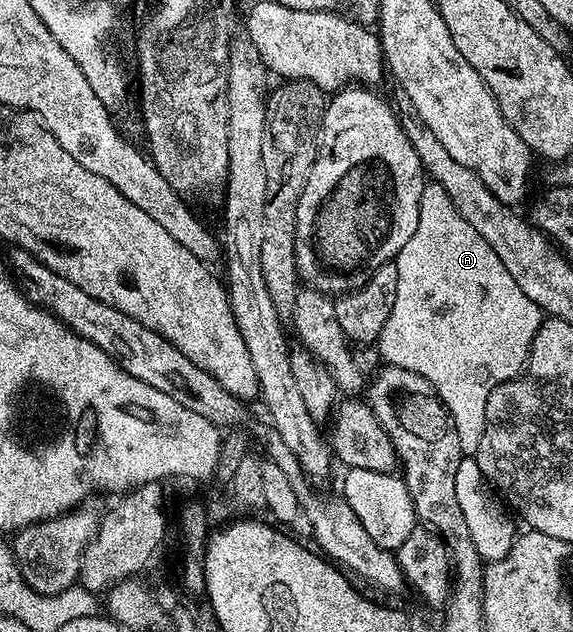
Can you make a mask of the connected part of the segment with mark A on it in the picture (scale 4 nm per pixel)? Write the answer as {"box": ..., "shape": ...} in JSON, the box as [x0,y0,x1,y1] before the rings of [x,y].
{"box":[377,181,544,457],"shape":[[[433,181],[423,182],[422,196],[420,197],[420,207],[418,209],[418,220],[416,221],[416,231],[400,249],[397,260],[398,280],[396,281],[396,301],[392,305],[392,313],[388,313],[388,321],[384,321],[384,329],[378,335],[377,349],[381,358],[391,367],[408,369],[412,373],[418,373],[424,377],[436,389],[436,393],[441,397],[442,404],[448,409],[452,421],[456,425],[456,437],[460,437],[460,449],[463,456],[473,457],[478,451],[480,437],[484,437],[484,425],[486,424],[486,402],[494,387],[507,383],[509,379],[515,378],[525,368],[526,358],[530,355],[530,346],[540,329],[544,318],[544,312],[524,295],[523,290],[516,281],[512,279],[500,257],[492,251],[492,246],[480,237],[472,225],[468,225],[456,207],[452,203],[451,197]]]}

